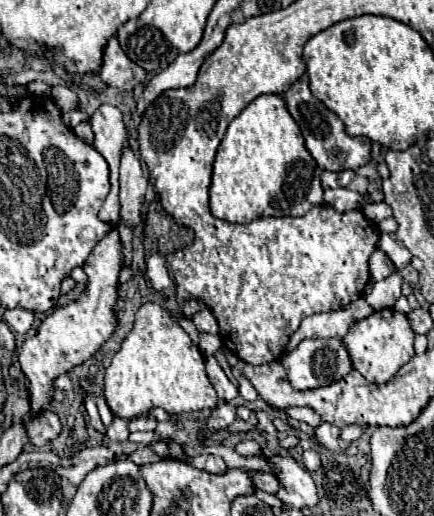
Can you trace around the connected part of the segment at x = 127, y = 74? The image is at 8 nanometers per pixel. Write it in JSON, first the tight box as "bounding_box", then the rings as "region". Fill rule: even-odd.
{"bounding_box":[97,37,145,91],"region":[[[111,37],[109,43],[105,45],[103,63],[97,75],[101,77],[103,83],[123,91],[131,91],[135,85],[145,81],[145,71],[123,53],[117,37]]]}

